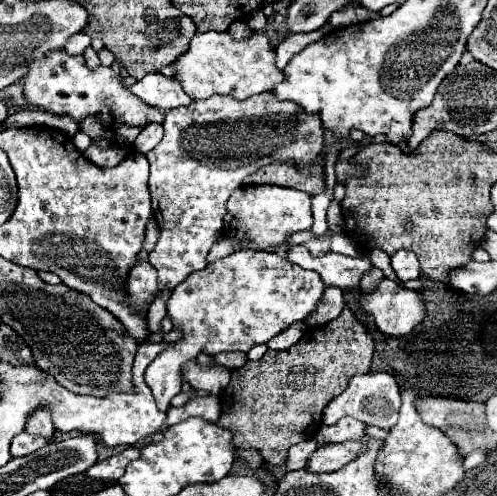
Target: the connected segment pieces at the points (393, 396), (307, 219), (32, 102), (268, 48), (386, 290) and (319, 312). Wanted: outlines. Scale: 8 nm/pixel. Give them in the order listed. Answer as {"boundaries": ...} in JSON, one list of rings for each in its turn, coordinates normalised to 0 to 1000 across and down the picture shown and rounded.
{"boundaries":[[[[742,750],[706,762],[698,786],[686,798],[670,802],[670,810],[662,810],[662,819],[652,823],[648,851],[662,859],[674,855],[686,839],[710,839],[738,859],[763,859],[771,867],[783,867],[799,851],[803,819],[807,819],[807,794],[795,762],[779,750]]],[[[529,371],[529,375],[489,375],[465,391],[457,403],[457,431],[453,431],[453,456],[449,476],[469,484],[469,500],[505,500],[505,504],[533,504],[545,508],[549,496],[577,492],[577,480],[602,464],[622,464],[630,452],[626,431],[626,395],[590,383],[569,379],[553,371]]],[[[131,101],[99,109],[82,125],[66,125],[46,161],[58,214],[111,230],[135,230],[151,242],[167,242],[171,234],[199,234],[219,262],[235,262],[239,250],[288,254],[292,246],[324,250],[332,242],[324,222],[288,210],[280,198],[268,198],[268,190],[256,185],[223,137],[199,133],[199,141],[179,141],[167,113],[139,113]]],[[[408,65],[396,69],[380,93],[380,101],[356,117],[348,129],[356,141],[360,165],[368,165],[372,185],[396,198],[421,198],[429,190],[457,190],[477,202],[493,202],[513,190],[529,190],[533,181],[549,181],[569,145],[553,137],[553,101],[533,69],[509,65],[493,81],[465,81],[461,65]]],[[[771,560],[759,573],[759,581],[751,585],[751,593],[726,597],[722,613],[726,613],[730,629],[742,633],[751,641],[751,649],[759,653],[759,661],[771,673],[779,673],[779,677],[815,677],[815,673],[823,673],[839,653],[851,649],[851,641],[859,633],[855,609],[851,609],[851,601],[847,601],[843,589],[807,581],[795,565],[783,565],[783,560]]],[[[658,577],[646,605],[638,609],[634,625],[614,641],[622,657],[642,657],[666,649],[690,625],[690,589],[682,581]]]]}

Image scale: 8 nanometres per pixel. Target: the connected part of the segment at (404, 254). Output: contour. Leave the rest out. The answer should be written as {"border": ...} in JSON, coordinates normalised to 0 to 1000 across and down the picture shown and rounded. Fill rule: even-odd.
{"border":[[[799,504],[791,516],[787,516],[787,536],[795,544],[795,552],[819,569],[819,565],[835,565],[847,556],[843,548],[843,524],[831,508],[823,504]]]}

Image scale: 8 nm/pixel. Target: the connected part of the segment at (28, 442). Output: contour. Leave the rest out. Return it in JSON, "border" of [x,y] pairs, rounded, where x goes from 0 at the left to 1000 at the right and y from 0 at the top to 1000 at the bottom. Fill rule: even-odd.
{"border":[[[42,871],[22,891],[22,919],[42,923],[42,919],[54,919],[54,915],[70,911],[74,903],[87,903],[87,899],[91,899],[87,883],[70,883],[70,879],[54,875],[54,871]]]}

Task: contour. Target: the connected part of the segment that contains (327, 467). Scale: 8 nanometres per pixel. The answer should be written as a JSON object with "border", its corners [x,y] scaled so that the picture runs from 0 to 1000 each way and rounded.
{"border":[[[734,887],[654,895],[654,899],[638,903],[638,915],[630,915],[630,923],[622,927],[618,948],[674,952],[674,948],[690,944],[698,931],[710,931],[726,911],[734,911]]]}

